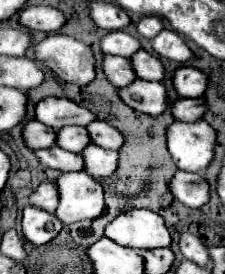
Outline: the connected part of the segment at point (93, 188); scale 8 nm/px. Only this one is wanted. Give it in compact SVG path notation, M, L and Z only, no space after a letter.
M62 173L56 179L60 205L56 217L64 223L76 223L82 219L96 219L104 211L104 189L100 181L88 177L88 173Z

